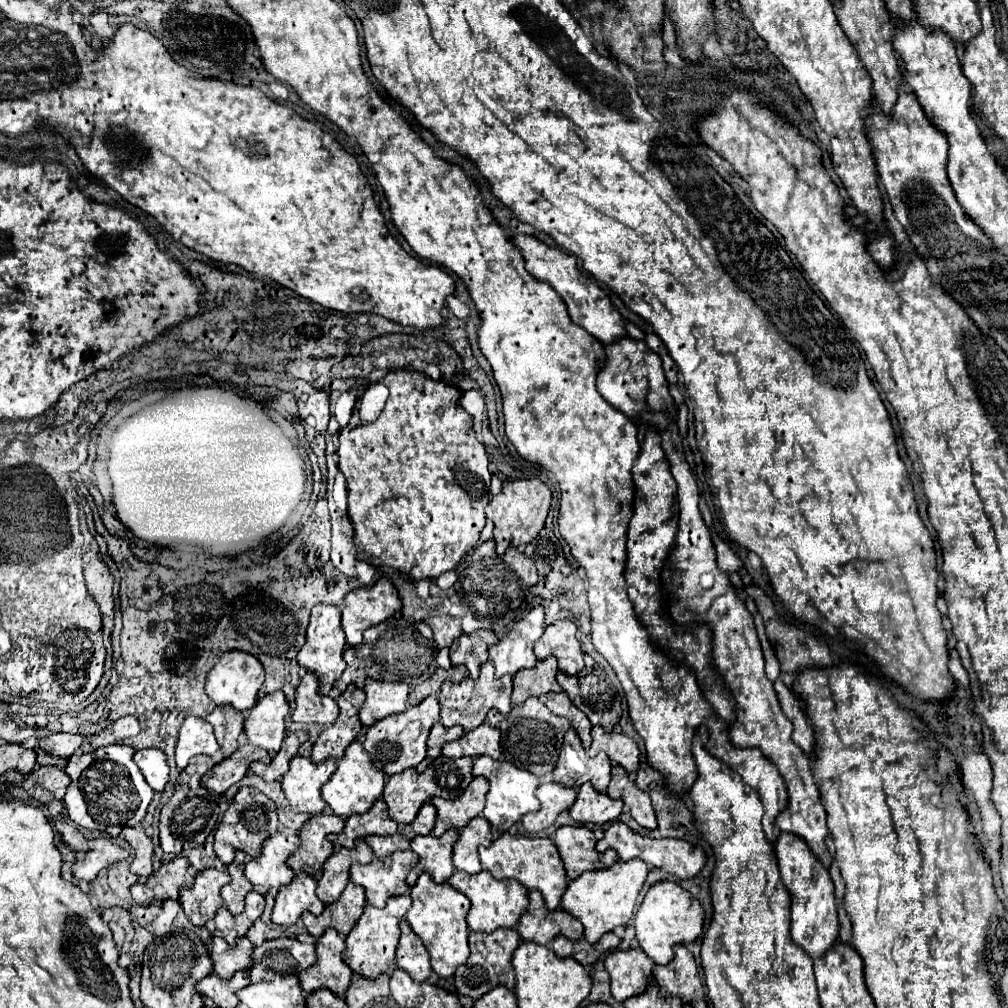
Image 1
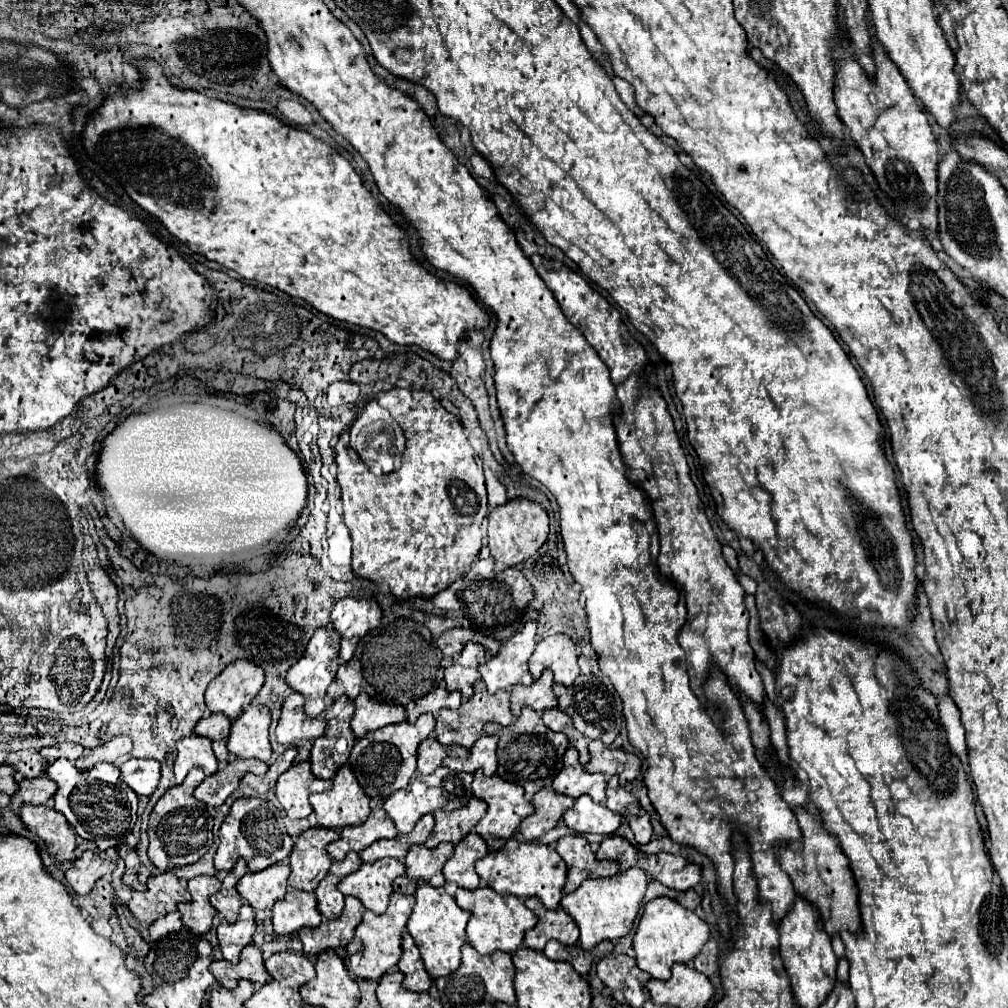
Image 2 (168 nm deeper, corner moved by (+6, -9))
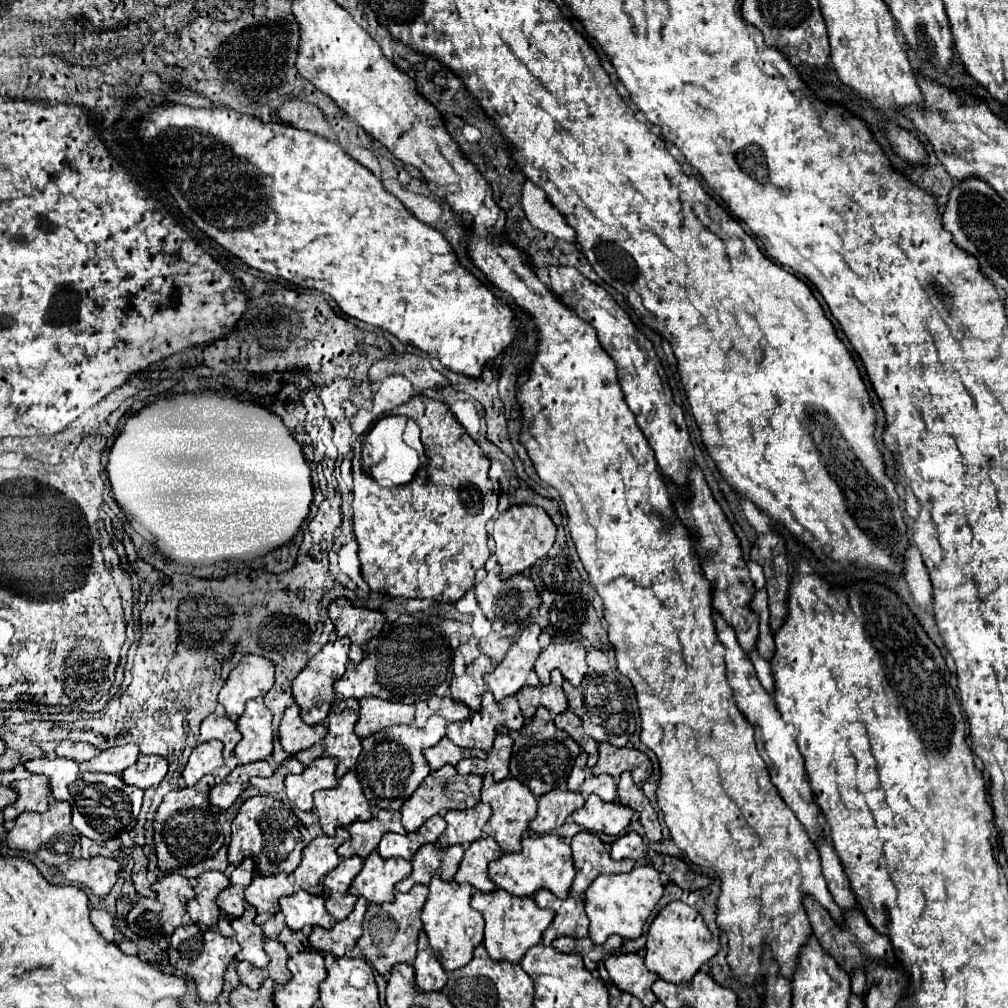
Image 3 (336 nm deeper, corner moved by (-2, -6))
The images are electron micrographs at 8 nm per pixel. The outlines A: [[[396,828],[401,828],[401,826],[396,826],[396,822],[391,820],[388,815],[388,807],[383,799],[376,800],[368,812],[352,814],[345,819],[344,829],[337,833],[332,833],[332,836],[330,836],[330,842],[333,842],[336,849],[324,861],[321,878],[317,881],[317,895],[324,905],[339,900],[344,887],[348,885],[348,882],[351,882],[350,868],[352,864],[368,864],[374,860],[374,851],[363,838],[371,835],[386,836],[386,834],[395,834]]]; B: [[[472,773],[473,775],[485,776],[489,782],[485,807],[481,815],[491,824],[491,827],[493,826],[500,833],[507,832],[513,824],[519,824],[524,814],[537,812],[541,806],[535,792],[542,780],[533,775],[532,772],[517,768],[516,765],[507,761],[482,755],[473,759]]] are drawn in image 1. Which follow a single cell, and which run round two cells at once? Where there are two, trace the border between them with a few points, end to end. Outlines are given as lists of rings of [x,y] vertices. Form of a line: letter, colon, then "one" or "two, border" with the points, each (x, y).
A: two, border (362, 839), (359, 838), (351, 848), (336, 847)
B: one

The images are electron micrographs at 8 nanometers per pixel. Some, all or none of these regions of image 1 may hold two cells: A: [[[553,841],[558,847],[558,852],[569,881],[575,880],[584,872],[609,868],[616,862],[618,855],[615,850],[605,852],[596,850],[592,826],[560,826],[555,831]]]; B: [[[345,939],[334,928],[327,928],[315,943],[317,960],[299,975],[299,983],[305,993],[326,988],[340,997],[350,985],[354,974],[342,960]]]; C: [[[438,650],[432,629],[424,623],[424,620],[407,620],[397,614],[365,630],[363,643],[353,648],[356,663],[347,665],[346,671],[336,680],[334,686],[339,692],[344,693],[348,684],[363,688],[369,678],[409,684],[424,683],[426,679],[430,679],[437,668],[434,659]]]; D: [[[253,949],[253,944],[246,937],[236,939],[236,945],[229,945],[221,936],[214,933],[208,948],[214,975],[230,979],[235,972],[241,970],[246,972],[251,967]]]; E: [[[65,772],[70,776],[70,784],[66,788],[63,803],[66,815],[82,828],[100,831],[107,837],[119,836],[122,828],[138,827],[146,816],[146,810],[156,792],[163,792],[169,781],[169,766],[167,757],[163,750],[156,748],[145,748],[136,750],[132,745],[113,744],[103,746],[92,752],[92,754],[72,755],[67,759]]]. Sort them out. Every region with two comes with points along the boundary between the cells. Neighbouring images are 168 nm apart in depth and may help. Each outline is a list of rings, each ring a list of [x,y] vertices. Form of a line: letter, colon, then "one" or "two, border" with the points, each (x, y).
A: one
B: one
C: one
D: one
E: two, border (137, 750), (133, 754), (132, 759), (147, 784), (155, 792)

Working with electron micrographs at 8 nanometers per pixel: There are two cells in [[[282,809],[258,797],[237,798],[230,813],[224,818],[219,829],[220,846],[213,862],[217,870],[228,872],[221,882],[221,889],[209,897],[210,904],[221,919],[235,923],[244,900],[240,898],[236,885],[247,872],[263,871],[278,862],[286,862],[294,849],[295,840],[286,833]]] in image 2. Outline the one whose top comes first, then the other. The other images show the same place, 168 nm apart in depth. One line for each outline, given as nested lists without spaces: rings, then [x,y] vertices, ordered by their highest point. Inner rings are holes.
[[[259,796],[237,798],[219,829],[220,846],[213,857],[216,869],[231,871],[236,861],[243,859],[247,863],[248,872],[254,873],[275,863],[288,861],[296,839],[286,833],[283,816],[282,809]]]
[[[238,859],[234,868],[227,872],[228,875],[221,882],[221,889],[210,895],[209,901],[221,919],[228,921],[228,923],[235,923],[240,907],[244,903],[238,894],[238,890],[236,890],[236,885],[248,872],[246,861]]]

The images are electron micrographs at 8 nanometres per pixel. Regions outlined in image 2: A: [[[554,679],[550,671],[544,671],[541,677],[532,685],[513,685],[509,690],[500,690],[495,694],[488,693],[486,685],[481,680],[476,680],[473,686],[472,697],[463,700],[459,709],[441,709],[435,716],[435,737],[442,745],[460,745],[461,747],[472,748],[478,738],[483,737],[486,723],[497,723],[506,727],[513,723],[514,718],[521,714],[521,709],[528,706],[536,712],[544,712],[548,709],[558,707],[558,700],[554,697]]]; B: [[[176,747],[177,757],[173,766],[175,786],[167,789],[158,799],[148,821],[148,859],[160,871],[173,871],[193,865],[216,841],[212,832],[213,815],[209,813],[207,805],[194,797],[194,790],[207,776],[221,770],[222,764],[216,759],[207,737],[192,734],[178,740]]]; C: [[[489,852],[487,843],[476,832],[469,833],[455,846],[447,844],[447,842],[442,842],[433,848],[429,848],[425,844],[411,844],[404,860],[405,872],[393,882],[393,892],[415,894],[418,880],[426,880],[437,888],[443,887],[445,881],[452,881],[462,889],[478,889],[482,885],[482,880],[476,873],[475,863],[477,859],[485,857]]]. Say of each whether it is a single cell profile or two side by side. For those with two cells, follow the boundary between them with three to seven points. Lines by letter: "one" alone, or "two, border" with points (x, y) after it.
A: two, border (509, 690), (508, 701), (510, 703), (510, 711), (514, 717)
B: two, border (207, 775), (198, 766), (195, 766), (180, 783), (175, 784)
C: two, border (455, 846), (442, 868), (445, 880)

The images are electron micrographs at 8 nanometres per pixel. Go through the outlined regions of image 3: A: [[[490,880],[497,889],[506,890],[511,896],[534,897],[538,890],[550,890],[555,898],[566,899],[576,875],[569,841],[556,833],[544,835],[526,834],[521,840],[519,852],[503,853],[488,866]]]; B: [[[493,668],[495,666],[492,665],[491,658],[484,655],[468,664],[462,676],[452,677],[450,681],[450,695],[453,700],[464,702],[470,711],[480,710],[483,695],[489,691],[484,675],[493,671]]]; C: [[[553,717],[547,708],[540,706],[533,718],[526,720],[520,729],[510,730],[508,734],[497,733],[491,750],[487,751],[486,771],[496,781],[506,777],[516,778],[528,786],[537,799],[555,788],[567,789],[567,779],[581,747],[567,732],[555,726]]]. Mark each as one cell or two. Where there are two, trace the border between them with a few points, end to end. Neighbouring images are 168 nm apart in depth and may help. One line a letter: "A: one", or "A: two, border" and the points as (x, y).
A: one
B: one
C: two, border (508, 734), (512, 741), (508, 762), (509, 776)

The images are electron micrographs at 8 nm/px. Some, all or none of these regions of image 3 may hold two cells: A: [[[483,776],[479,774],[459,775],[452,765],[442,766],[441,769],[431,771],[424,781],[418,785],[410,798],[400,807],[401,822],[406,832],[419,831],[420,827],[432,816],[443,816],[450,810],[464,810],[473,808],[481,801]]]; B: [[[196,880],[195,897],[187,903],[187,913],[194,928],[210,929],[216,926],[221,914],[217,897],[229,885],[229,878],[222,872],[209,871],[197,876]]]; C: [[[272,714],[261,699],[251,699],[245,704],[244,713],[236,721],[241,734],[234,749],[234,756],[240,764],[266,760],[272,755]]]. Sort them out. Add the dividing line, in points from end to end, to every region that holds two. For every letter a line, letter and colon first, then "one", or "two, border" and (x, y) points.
A: one
B: one
C: one

